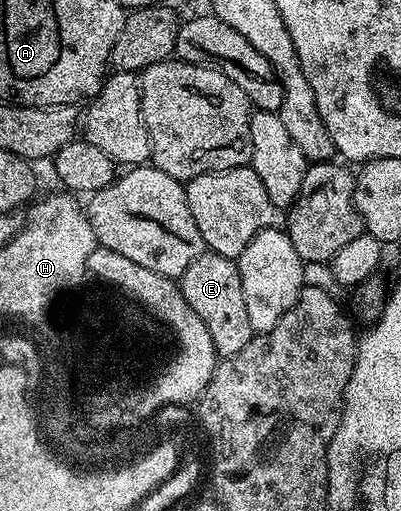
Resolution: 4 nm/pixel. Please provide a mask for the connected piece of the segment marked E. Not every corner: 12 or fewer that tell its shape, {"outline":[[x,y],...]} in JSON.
{"outline":[[204,250],[184,270],[184,298],[219,357],[255,333],[237,260]]}

